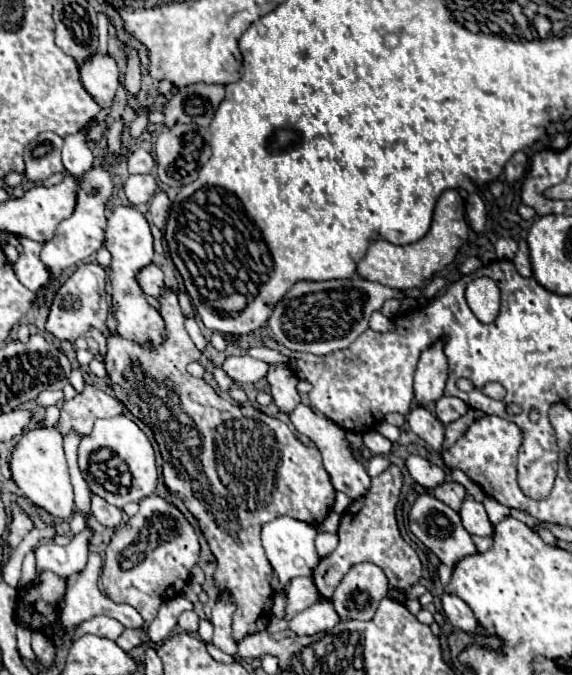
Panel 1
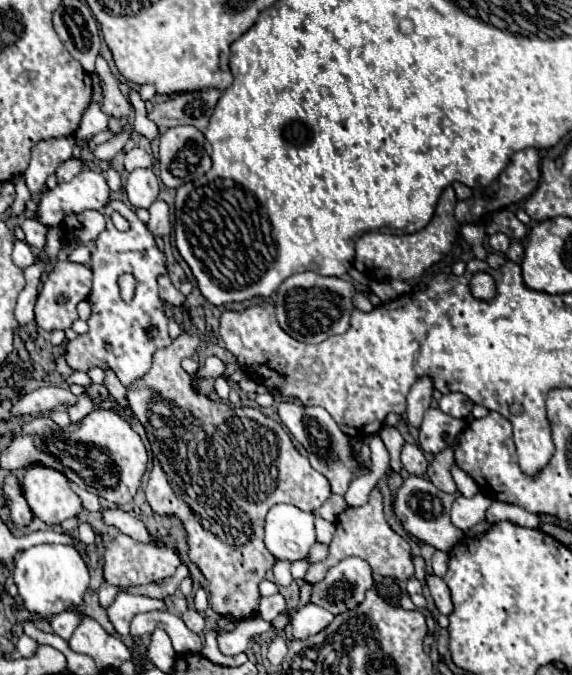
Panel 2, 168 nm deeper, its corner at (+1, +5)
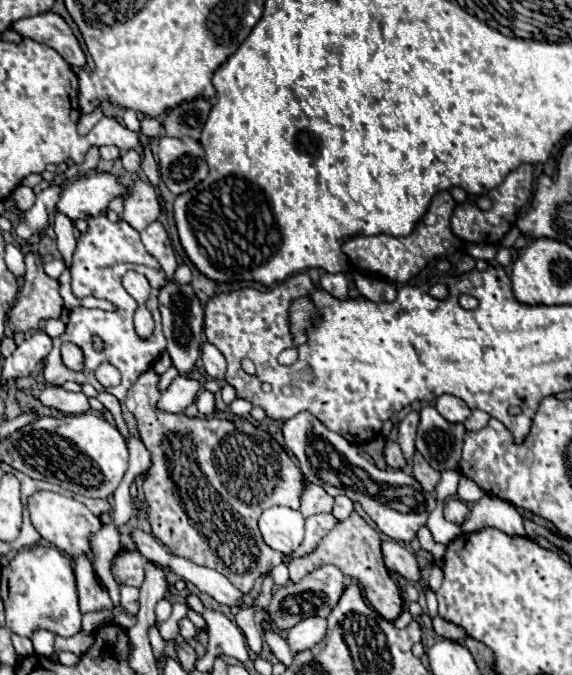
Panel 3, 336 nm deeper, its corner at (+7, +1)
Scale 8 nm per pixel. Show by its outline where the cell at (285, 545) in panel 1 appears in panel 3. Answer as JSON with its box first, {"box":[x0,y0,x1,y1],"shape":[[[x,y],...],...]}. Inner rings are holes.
{"box":[258,507,304,553],"shape":[[[270,507],[262,513],[258,525],[264,541],[280,553],[292,553],[304,541],[304,517],[296,509]]]}

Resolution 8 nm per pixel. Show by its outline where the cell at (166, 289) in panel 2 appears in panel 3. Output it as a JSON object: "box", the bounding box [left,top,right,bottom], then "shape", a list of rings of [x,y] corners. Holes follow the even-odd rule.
{"box":[160,279,204,375],"shape":[[[174,279],[168,281],[160,289],[160,313],[162,313],[162,327],[164,335],[168,341],[168,355],[172,359],[172,365],[180,371],[180,375],[190,373],[196,367],[196,361],[200,357],[200,343],[202,341],[202,332],[204,327],[204,310],[200,299],[196,297],[192,285],[180,285]]]}

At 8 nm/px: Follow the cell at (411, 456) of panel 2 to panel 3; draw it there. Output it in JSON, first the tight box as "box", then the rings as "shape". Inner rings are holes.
{"box":[384,441,406,469],"shape":[[[386,441],[386,445],[384,445],[384,459],[386,459],[386,463],[392,467],[392,469],[402,469],[402,467],[406,467],[406,459],[402,457],[402,451],[400,451],[400,447],[398,447],[398,443],[396,441]]]}

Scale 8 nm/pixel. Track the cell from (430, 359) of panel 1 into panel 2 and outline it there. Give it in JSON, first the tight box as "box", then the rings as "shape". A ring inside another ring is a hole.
{"box":[406,377,434,427],"shape":[[[420,377],[414,385],[412,385],[412,389],[410,389],[410,393],[408,393],[408,409],[406,409],[406,419],[414,425],[414,427],[418,427],[420,423],[422,423],[422,415],[424,415],[424,411],[430,407],[430,403],[432,403],[432,395],[434,395],[434,381],[432,381],[432,377]]]}

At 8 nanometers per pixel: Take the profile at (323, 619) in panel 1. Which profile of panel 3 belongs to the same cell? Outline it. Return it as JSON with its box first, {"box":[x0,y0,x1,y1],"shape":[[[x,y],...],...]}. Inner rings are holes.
{"box":[286,617,326,653],"shape":[[[308,617],[288,631],[286,641],[294,653],[300,653],[300,651],[306,651],[318,645],[324,639],[324,635],[326,635],[326,619]]]}

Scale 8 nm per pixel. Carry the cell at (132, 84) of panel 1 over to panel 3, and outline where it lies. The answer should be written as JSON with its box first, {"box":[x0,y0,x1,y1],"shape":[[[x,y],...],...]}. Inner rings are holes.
{"box":[142,147,164,207],"shape":[[[146,147],[144,149],[144,161],[142,161],[142,169],[144,169],[144,175],[148,177],[148,181],[154,185],[154,189],[158,191],[158,201],[160,201],[160,205],[164,207],[164,199],[162,199],[162,195],[160,195],[160,189],[158,189],[158,183],[160,183],[160,175],[158,175],[158,165],[156,165],[156,161],[154,161],[154,157],[152,157],[152,151]]]}

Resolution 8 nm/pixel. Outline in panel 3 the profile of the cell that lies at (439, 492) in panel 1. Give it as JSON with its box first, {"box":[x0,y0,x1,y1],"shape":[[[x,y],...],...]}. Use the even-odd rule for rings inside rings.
{"box":[412,453,440,493],"shape":[[[420,453],[414,455],[412,475],[414,475],[414,479],[422,485],[422,489],[428,491],[428,493],[434,493],[434,487],[440,483],[440,473],[434,471]]]}

